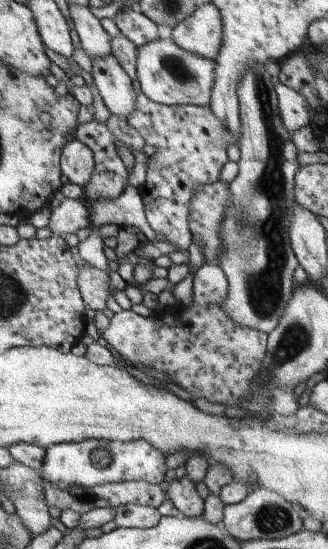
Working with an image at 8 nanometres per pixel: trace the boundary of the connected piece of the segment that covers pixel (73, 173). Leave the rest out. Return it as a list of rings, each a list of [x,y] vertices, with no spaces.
[[[72,140],[64,145],[61,153],[61,171],[70,182],[81,187],[91,182],[95,170],[95,156],[83,142]]]

